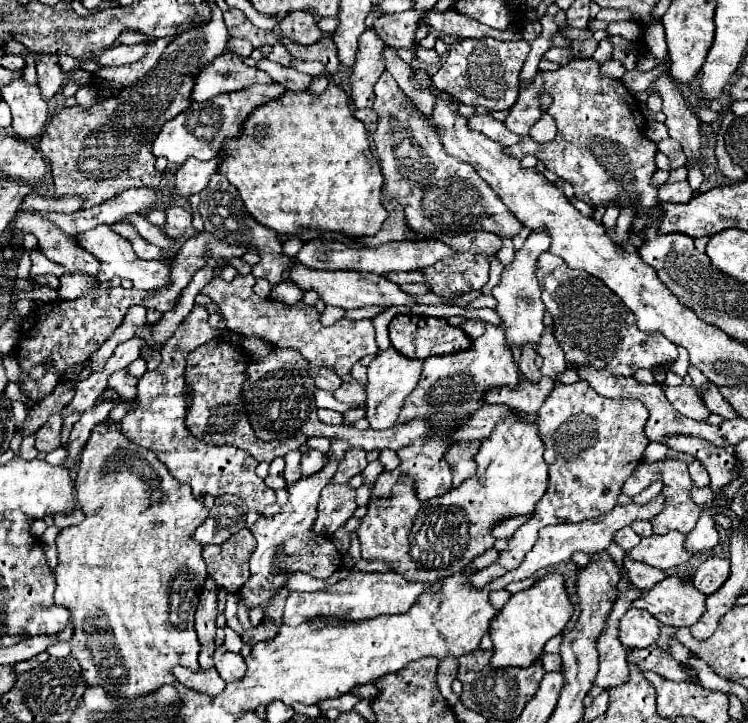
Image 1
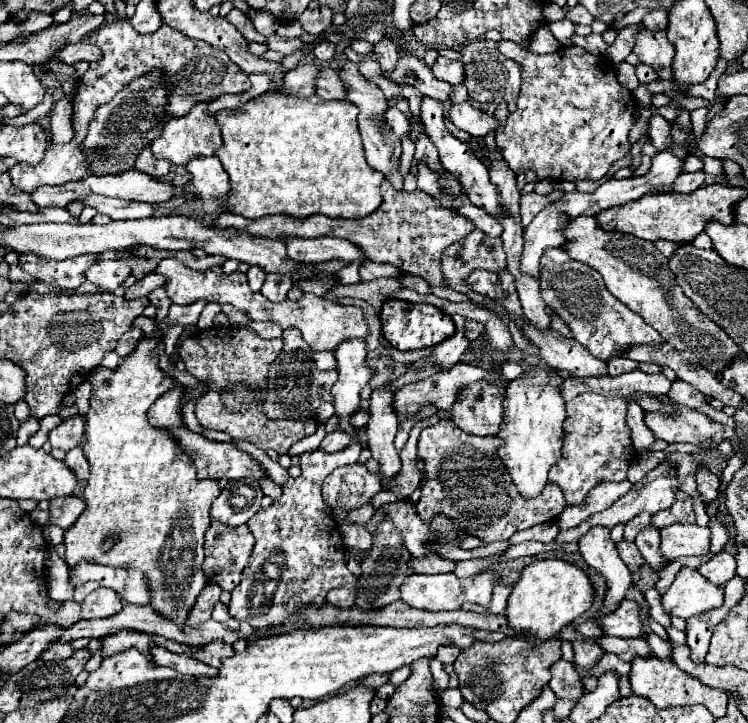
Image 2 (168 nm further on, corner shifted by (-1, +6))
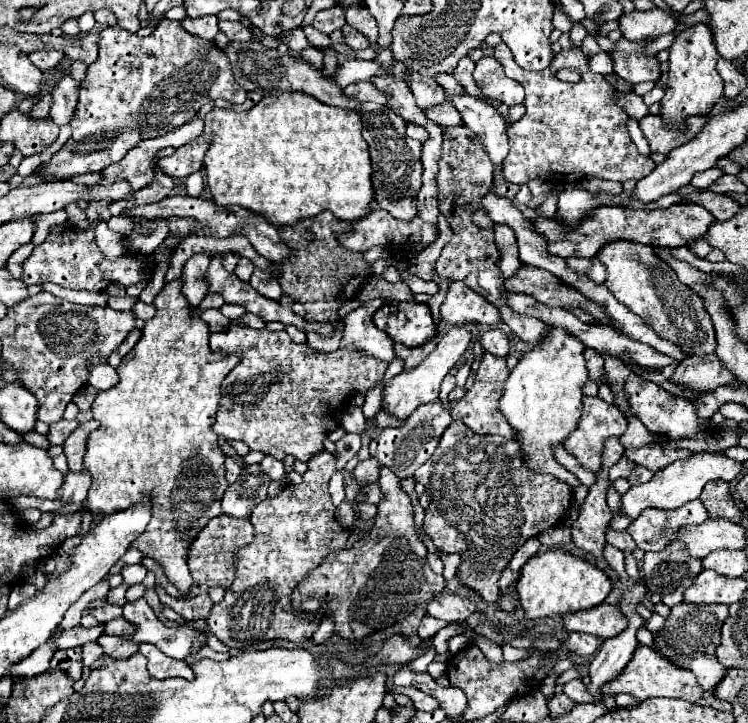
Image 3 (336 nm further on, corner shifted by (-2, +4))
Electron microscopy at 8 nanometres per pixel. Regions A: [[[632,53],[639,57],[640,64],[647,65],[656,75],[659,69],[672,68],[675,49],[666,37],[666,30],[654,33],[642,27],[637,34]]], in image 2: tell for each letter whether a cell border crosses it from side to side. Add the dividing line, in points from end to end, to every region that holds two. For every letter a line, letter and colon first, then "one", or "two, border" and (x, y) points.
A: one

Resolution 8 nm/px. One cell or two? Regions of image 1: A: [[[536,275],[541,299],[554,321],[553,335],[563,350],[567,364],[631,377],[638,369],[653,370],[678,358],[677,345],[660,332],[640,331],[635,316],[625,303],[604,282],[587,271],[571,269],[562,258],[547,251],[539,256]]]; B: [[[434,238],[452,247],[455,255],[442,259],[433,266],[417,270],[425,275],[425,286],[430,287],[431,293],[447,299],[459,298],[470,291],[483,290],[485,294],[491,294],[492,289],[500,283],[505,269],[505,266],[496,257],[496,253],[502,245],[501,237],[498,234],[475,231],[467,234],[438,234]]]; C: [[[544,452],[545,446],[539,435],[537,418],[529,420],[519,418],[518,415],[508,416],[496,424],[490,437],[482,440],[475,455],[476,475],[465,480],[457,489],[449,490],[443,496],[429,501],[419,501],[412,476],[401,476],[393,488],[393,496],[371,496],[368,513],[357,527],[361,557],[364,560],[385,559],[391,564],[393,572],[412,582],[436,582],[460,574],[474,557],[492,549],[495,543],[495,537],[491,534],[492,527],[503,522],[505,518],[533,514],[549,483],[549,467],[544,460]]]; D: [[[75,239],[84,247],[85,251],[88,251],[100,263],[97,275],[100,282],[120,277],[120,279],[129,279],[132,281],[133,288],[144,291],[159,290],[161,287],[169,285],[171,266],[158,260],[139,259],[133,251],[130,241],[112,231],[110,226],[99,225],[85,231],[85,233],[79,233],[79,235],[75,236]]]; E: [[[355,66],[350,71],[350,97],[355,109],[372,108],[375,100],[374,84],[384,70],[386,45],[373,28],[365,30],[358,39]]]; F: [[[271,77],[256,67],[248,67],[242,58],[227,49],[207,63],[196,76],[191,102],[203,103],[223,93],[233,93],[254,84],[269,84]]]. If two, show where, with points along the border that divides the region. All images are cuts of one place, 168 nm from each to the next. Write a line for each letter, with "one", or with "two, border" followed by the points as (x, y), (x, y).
A: one
B: two, border (495, 254), (488, 259), (489, 270), (484, 290)
C: one
D: one
E: one
F: one

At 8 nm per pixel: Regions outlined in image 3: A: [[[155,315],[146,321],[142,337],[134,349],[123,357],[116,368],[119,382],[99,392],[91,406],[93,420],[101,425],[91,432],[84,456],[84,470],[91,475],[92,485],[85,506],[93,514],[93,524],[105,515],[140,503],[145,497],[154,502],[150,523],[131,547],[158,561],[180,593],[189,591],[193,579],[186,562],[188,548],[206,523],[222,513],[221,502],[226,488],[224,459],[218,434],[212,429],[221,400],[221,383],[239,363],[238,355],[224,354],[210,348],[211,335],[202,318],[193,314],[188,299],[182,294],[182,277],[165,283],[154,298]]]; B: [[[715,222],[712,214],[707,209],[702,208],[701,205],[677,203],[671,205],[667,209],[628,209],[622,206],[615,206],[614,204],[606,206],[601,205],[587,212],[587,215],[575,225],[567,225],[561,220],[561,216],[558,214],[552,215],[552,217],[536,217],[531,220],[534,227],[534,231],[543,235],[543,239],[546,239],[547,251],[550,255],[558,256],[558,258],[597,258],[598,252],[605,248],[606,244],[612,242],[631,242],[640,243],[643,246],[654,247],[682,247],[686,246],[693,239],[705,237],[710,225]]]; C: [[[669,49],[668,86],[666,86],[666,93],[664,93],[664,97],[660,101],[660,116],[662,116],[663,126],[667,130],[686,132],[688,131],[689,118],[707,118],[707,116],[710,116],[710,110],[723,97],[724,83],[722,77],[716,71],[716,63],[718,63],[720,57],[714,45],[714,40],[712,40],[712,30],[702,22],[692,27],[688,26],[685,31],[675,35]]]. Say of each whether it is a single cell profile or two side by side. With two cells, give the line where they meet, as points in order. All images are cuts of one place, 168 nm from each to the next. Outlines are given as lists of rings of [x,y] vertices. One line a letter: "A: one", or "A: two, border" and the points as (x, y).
A: one
B: one
C: one

